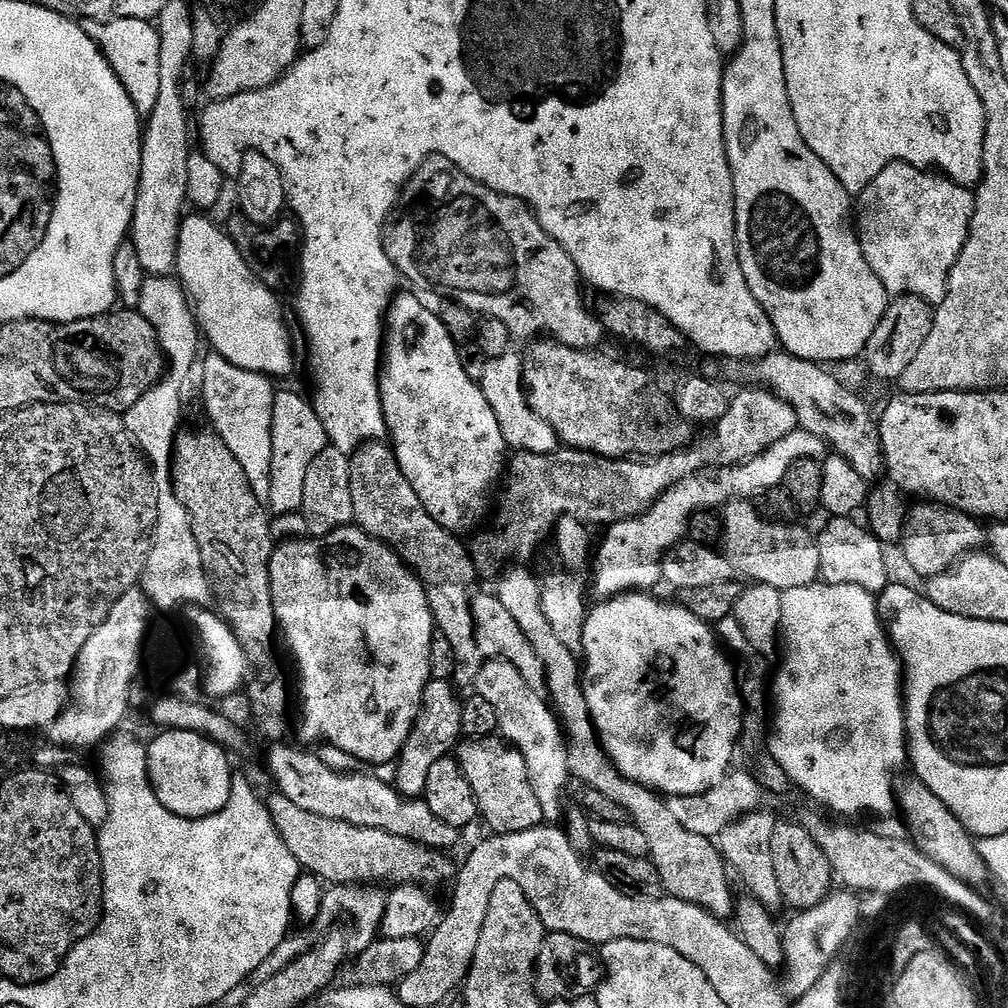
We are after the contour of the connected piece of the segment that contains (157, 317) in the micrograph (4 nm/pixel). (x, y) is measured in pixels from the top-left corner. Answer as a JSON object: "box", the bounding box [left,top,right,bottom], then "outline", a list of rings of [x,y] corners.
{"box":[126,276,202,433],"outline":[[[154,276],[145,279],[142,286],[139,312],[154,326],[158,334],[160,351],[166,357],[167,363],[172,364],[172,373],[167,373],[155,388],[149,390],[134,407],[126,413],[126,423],[133,433],[139,432],[172,432],[177,431],[176,423],[180,420],[180,384],[188,376],[192,363],[196,360],[196,351],[202,348],[202,333],[196,326],[196,315],[193,314],[184,292],[184,285],[172,276]]]}

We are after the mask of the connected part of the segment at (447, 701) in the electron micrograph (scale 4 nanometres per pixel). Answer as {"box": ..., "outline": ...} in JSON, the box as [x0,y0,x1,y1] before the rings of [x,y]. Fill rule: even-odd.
{"box":[394,678,464,797],"outline":[[[433,678],[428,681],[424,691],[424,700],[420,704],[420,715],[416,717],[416,724],[412,727],[410,738],[404,743],[404,748],[396,760],[397,772],[394,786],[403,796],[423,797],[434,762],[449,755],[461,743],[464,706],[461,697],[456,697],[456,692],[450,685],[452,684],[447,679]]]}

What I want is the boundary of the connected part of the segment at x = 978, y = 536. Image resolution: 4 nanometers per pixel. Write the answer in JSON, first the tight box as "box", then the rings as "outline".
{"box":[902,502,986,578],"outline":[[[916,502],[907,509],[902,537],[904,560],[921,578],[937,576],[952,567],[969,552],[983,549],[986,528],[979,519],[967,516],[956,508],[946,508],[935,502]]]}

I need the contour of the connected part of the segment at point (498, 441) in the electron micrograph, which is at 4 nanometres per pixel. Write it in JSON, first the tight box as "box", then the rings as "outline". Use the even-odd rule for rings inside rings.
{"box":[380,295,510,534],"outline":[[[397,295],[388,306],[380,398],[396,461],[410,486],[414,486],[414,494],[418,494],[422,506],[426,506],[430,518],[453,534],[470,531],[488,512],[488,495],[496,479],[499,476],[501,479],[505,471],[510,449],[502,434],[498,414],[494,414],[479,383],[466,374],[464,360],[447,326],[416,296]]]}

